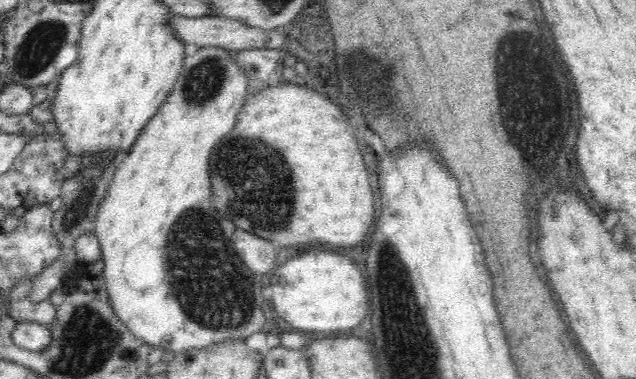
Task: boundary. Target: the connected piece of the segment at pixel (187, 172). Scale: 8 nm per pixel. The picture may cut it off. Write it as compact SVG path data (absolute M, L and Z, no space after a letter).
M203 46L197 49L190 57L185 57L183 67L171 93L159 106L154 117L136 137L135 143L128 149L125 156L118 163L118 168L113 174L111 183L108 185L107 193L99 206L94 234L98 237L101 246L102 259L104 261L103 277L105 278L109 304L116 314L116 317L131 331L135 337L147 343L153 350L165 350L167 353L187 352L190 350L202 351L211 348L213 345L225 341L242 341L254 333L261 332L266 317L263 313L265 298L261 295L263 287L255 289L255 275L241 263L241 258L233 251L233 231L235 225L229 219L213 219L215 207L211 205L211 181L209 181L209 155L211 149L217 145L217 141L227 135L237 122L237 117L247 99L247 74L243 72L243 66L237 64L233 54L229 50Z

